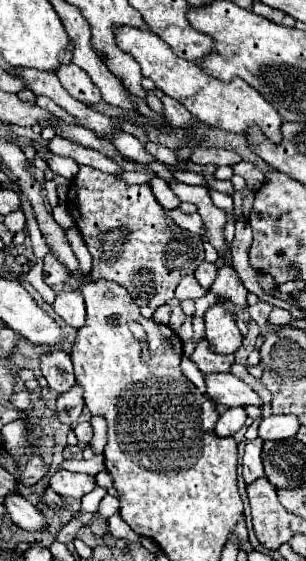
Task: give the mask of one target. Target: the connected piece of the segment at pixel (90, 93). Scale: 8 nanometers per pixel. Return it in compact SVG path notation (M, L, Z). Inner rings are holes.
M66 64L66 66L60 66L56 70L56 76L58 80L62 82L62 86L66 88L68 94L72 94L76 100L80 102L86 102L86 104L96 104L102 100L100 96L100 90L96 88L96 84L88 78L88 74L78 68L76 64Z

